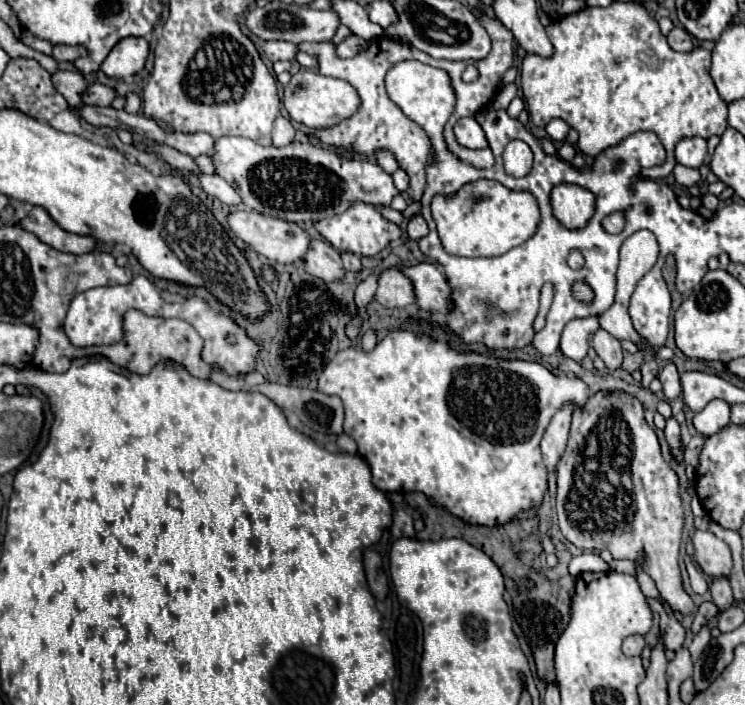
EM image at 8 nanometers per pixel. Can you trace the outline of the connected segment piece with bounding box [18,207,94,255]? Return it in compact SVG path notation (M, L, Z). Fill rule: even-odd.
M32 207L32 211L24 219L18 221L18 225L34 233L42 243L64 253L80 255L80 253L88 253L94 249L92 237L82 237L82 235L74 235L74 233L60 229L42 207Z

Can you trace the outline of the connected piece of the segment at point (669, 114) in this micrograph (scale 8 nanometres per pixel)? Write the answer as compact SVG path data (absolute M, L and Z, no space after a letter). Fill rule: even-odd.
M614 1L610 7L586 7L578 13L572 13L572 15L564 15L556 21L552 21L548 27L546 27L546 33L548 33L548 39L554 47L554 53L550 57L540 57L540 55L534 55L534 53L528 53L522 61L522 69L520 69L520 77L522 77L522 91L524 91L524 103L526 103L526 109L534 121L536 127L546 127L550 123L550 119L554 117L560 117L564 119L572 129L578 131L580 139L578 139L578 147L584 155L588 157L596 157L602 149L610 147L610 145L616 145L620 143L622 139L626 139L630 133L634 131L654 131L662 145L666 147L666 163L660 165L660 167L652 167L652 169L642 169L642 177L648 177L648 179L664 179L673 172L675 165L677 164L674 156L674 150L676 143L684 137L694 137L694 135L704 135L704 139L710 139L712 135L722 135L728 127L728 103L720 97L720 93L716 91L716 85L710 77L710 51L708 49L702 49L702 47L696 47L694 51L690 53L676 53L670 49L670 45L666 43L666 37L660 33L658 29L658 23L654 17L650 17L650 13L646 11L646 7L638 1Z

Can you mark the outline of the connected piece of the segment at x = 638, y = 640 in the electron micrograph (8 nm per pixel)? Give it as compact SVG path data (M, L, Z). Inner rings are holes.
M632 635L632 637L626 637L624 639L624 645L622 645L622 651L626 657L640 657L642 649L644 649L644 637L642 635Z

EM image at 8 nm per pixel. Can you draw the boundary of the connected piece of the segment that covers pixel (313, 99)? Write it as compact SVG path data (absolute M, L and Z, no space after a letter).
M302 69L296 75L292 75L290 83L284 87L284 107L290 113L292 121L308 129L326 129L352 117L360 109L360 97L348 81L324 77L318 71Z

